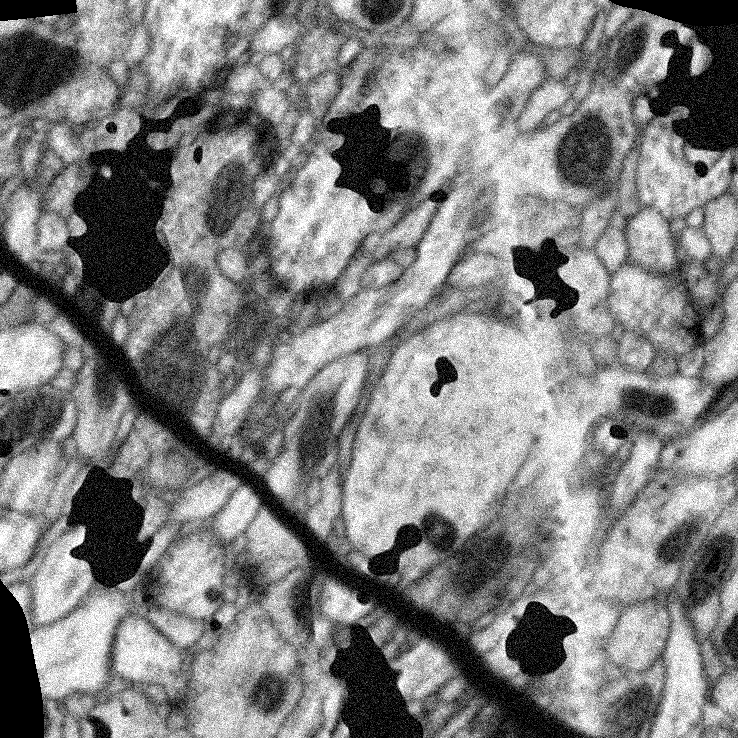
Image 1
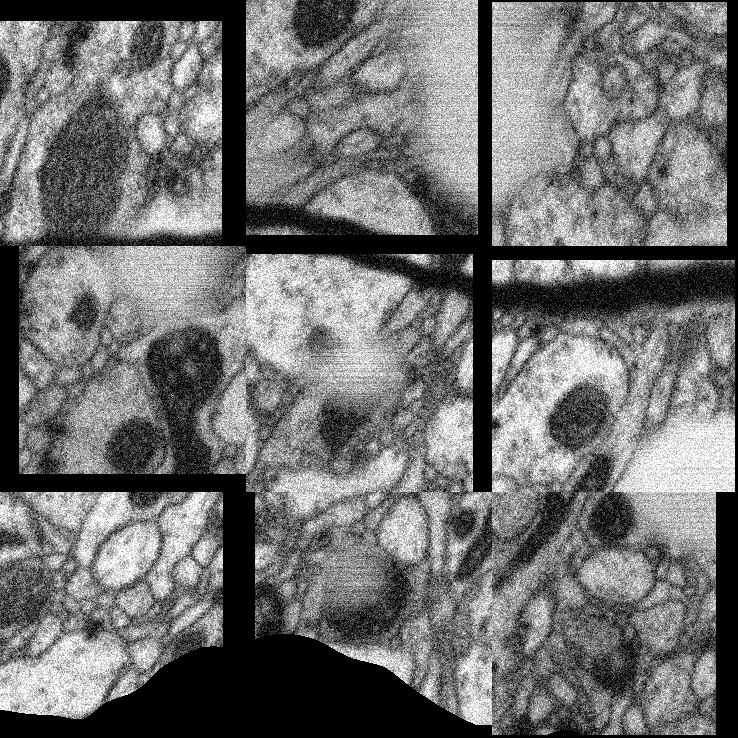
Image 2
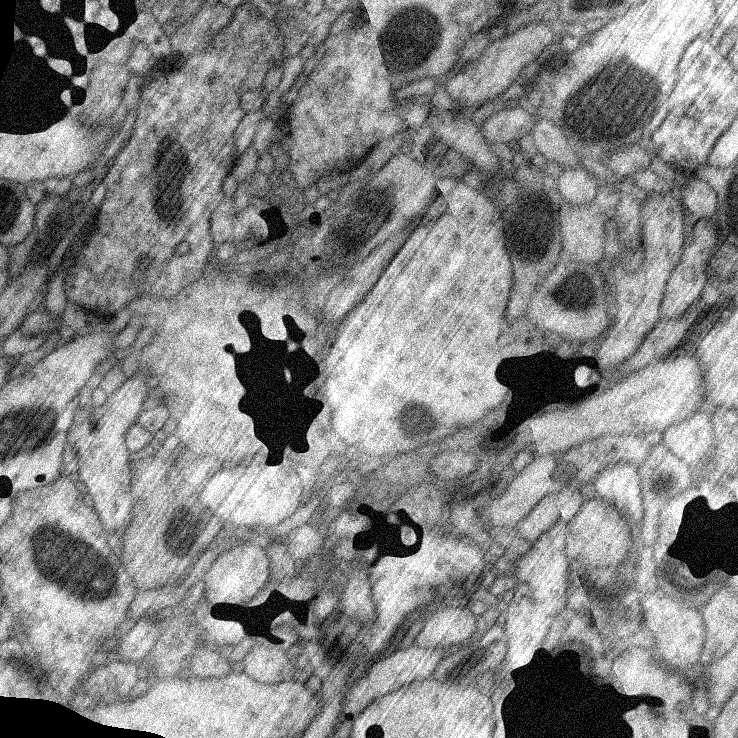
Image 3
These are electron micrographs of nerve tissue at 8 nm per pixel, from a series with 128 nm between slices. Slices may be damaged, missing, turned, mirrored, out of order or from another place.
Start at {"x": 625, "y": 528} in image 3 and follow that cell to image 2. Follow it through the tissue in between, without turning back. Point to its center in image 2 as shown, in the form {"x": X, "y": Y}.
{"x": 510, "y": 505}

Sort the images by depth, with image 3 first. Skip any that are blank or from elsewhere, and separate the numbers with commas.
3, 1, 2

